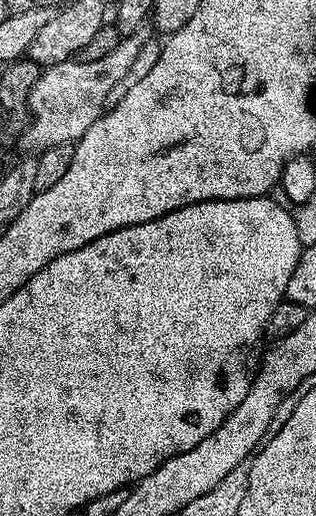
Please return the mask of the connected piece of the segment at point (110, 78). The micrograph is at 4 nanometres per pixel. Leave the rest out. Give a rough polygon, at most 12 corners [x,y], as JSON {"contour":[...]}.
{"contour":[[149,39],[41,69],[23,144],[79,142]]}

